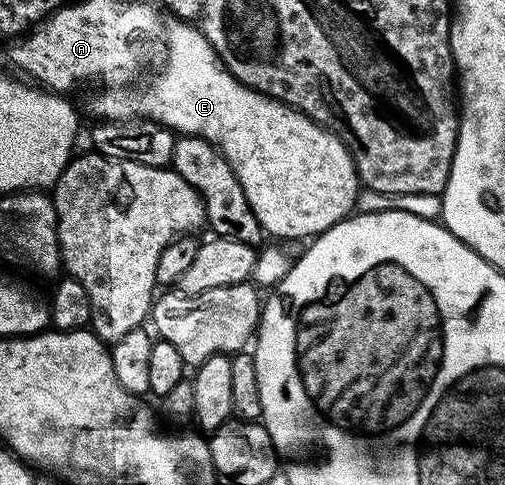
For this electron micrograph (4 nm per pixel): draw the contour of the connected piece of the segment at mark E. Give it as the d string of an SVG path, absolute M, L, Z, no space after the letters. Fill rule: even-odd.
M170 19L163 28L163 44L169 49L165 52L165 73L157 76L150 82L146 88L137 88L133 86L109 86L101 92L93 101L90 102L89 108L101 120L154 120L156 124L161 124L165 128L172 128L174 133L184 134L187 136L198 136L203 138L209 144L216 144L218 152L225 157L225 160L231 166L239 186L243 186L243 194L247 194L249 209L255 214L257 221L261 223L262 229L273 236L282 236L285 240L301 240L304 236L316 238L321 233L327 231L331 226L335 226L339 221L346 219L354 211L359 195L359 181L357 171L353 165L351 154L345 148L345 143L338 136L330 132L329 129L321 127L310 116L304 116L297 109L281 103L279 100L272 100L271 97L265 96L262 92L257 92L254 88L248 88L243 82L239 82L232 74L225 69L225 64L217 57L217 51L207 42L207 38L201 32L200 27L192 23Z

